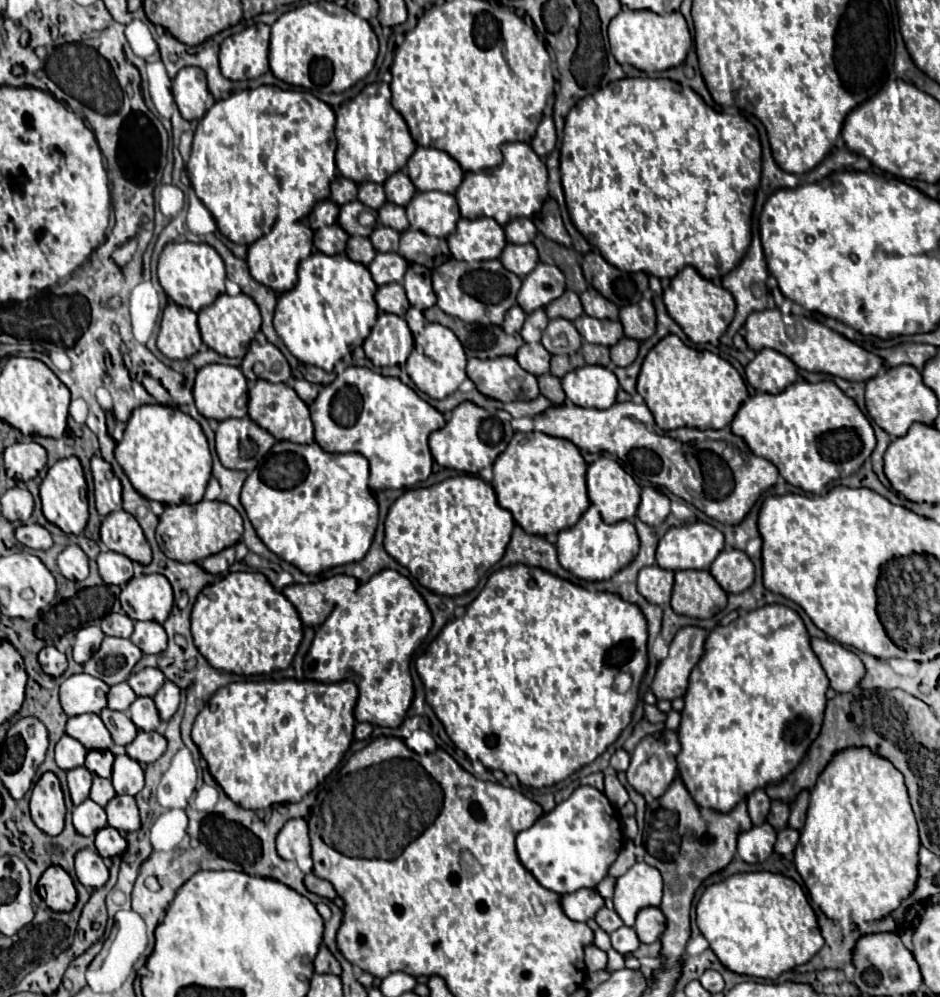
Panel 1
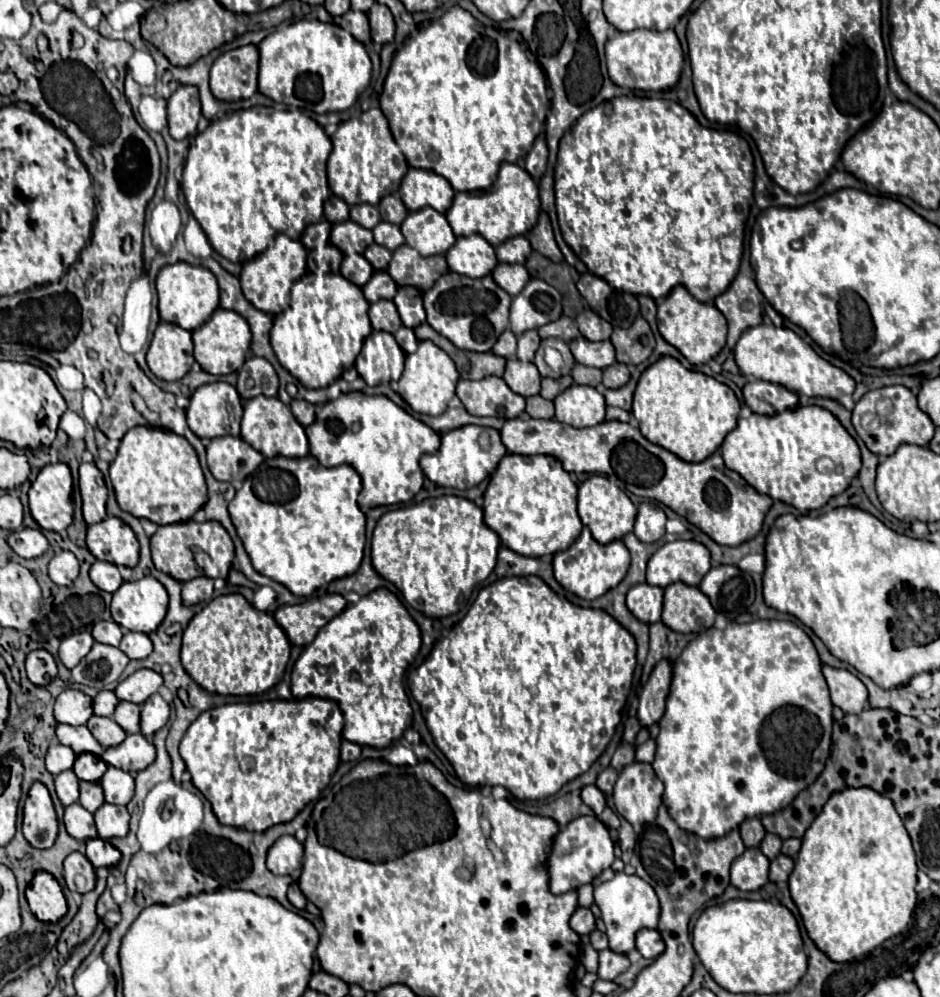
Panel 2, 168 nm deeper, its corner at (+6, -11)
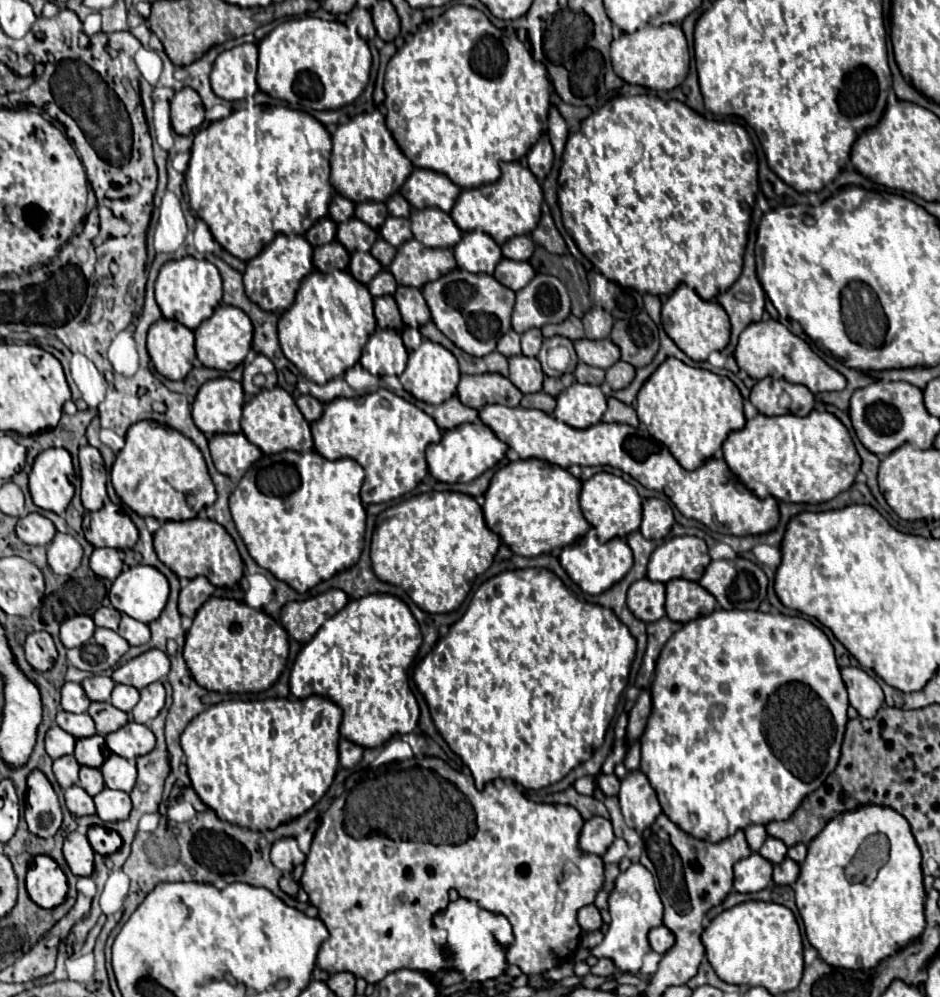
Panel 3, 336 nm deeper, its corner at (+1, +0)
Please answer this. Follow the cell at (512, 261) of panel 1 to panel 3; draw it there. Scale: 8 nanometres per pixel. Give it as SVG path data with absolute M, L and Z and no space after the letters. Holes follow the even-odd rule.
M501 260L495 268L493 274L503 286L511 288L513 292L521 290L525 284L529 284L529 280L535 276L533 268L529 262L515 262L515 260Z

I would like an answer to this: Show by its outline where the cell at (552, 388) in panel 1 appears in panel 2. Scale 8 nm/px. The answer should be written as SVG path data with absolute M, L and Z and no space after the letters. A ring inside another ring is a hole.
M532 395L532 397L526 399L526 413L530 417L552 419L554 417L554 403L550 399L540 397L540 395Z

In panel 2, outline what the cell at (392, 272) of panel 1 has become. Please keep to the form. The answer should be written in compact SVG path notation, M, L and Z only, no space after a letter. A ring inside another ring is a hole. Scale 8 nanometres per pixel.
M374 271L372 279L362 287L362 291L370 303L376 303L380 299L394 299L396 289L398 289L398 285L388 275L388 271Z

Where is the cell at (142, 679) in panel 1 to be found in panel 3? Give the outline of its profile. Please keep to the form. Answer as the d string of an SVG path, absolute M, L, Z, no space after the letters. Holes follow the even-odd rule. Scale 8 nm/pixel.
M153 648L147 650L135 658L131 658L129 662L125 662L123 666L119 666L111 678L119 684L129 684L137 690L149 686L151 682L161 680L163 676L169 674L169 658L165 652Z

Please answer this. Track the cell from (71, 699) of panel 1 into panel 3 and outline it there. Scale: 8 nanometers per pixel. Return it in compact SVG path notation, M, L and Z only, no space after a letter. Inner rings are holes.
M65 682L65 686L61 688L61 708L65 712L83 714L83 712L87 712L89 704L91 704L91 700L83 692L81 684L77 684L77 682Z

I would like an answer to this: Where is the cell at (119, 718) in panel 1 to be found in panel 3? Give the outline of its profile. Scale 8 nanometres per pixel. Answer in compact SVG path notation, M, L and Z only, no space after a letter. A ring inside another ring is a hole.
M91 702L89 716L93 718L97 734L101 736L107 736L109 732L115 732L117 728L123 728L129 720L125 712L121 712L119 708L113 708L113 704L109 702Z

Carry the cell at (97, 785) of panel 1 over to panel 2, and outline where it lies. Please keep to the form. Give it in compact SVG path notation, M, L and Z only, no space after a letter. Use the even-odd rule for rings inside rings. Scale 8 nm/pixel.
M80 781L80 805L94 813L98 807L104 805L104 793L98 783L88 783Z

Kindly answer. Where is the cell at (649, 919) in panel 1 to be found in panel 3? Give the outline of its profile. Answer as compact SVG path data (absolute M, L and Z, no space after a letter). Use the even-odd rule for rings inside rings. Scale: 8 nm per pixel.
M659 926L659 928L653 928L649 932L649 942L651 942L651 948L659 954L665 954L673 944L675 944L675 936L671 930L667 930L665 926Z

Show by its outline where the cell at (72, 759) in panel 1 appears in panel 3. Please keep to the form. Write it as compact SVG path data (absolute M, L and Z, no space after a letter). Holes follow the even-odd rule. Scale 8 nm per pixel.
M59 726L49 728L45 736L45 750L53 760L65 754L73 754L73 746L75 746L75 738L69 736L65 730L61 730Z

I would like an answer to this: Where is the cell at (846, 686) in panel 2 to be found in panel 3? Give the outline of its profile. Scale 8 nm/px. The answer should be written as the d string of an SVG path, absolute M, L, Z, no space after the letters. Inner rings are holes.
M843 668L841 674L849 692L851 706L859 712L861 718L873 718L885 702L883 690L877 680L861 668Z

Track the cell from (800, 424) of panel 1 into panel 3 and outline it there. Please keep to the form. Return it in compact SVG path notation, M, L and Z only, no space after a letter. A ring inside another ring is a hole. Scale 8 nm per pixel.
M813 410L809 416L799 418L793 414L785 416L763 416L757 414L753 420L745 424L743 430L731 432L723 442L723 458L729 470L757 496L767 498L773 496L775 500L783 502L801 502L801 504L821 504L837 494L849 490L855 482L855 476L861 468L861 458L855 450L855 444L847 432L847 428L829 412Z

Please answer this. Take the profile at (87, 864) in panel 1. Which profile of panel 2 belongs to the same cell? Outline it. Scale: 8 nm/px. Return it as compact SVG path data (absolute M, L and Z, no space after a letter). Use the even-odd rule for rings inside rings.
M80 851L70 853L64 859L64 879L70 891L78 891L78 893L88 893L96 887L96 873L92 863L88 861L86 855L82 855Z

